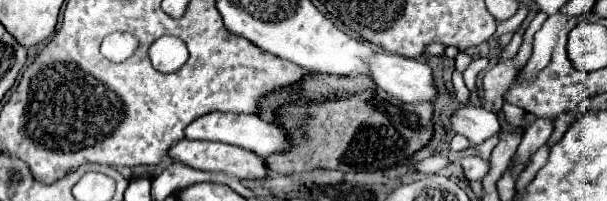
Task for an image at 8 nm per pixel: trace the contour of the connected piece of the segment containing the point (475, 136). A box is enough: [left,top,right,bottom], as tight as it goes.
[450,106,500,148]

